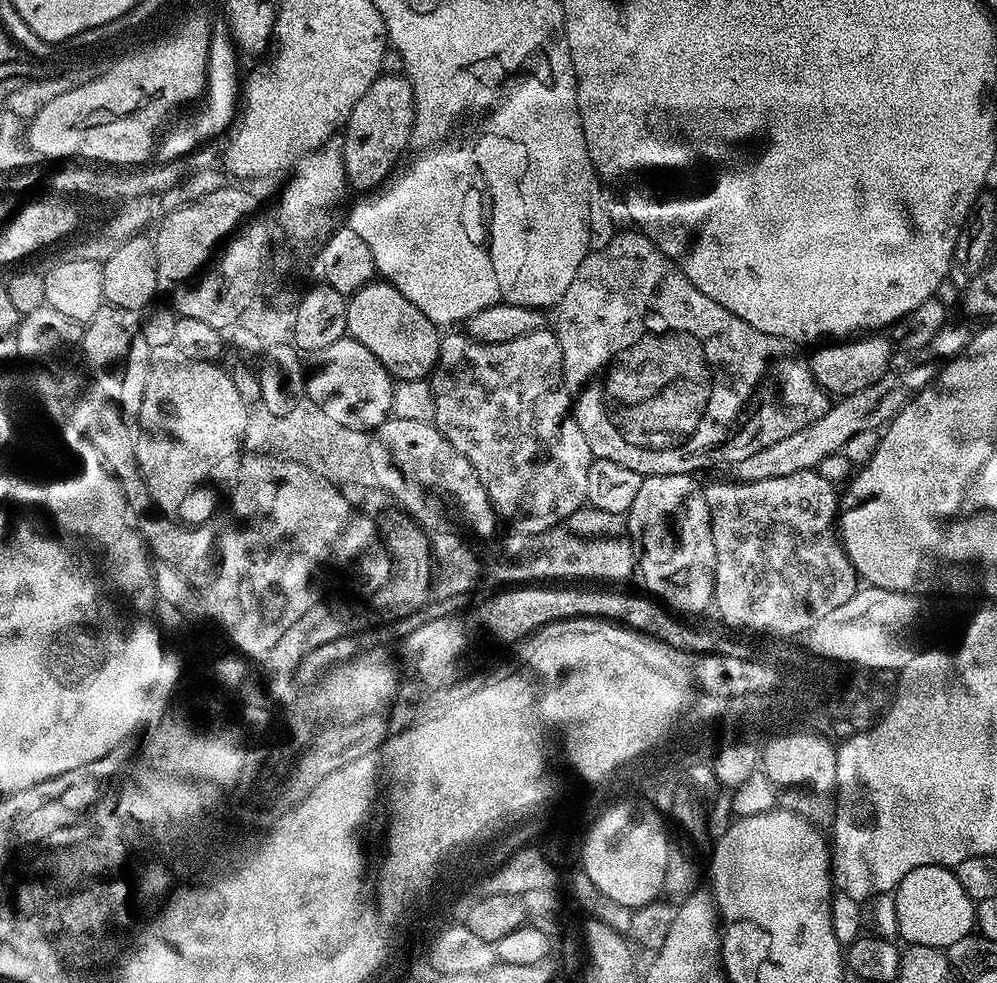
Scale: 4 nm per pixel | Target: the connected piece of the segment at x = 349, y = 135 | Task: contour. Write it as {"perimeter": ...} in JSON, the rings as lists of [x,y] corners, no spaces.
{"perimeter":[[[381,74],[370,86],[370,90],[358,98],[342,129],[344,169],[349,185],[355,191],[357,188],[357,193],[367,194],[377,189],[393,175],[394,169],[409,151],[415,121],[416,99],[407,75]]]}

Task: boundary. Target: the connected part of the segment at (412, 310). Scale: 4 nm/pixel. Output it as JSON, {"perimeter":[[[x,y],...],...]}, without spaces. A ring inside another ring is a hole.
{"perimeter":[[[373,282],[347,297],[347,335],[362,342],[378,362],[387,370],[393,381],[428,380],[436,369],[440,353],[441,329],[410,298],[402,295],[393,284]]]}

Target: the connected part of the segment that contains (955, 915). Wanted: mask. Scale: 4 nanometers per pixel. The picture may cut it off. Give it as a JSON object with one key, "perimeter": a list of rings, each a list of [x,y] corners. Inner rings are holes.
{"perimeter":[[[937,864],[918,866],[918,870],[910,870],[906,878],[895,890],[896,921],[898,922],[898,936],[905,945],[917,944],[918,946],[934,946],[946,950],[958,942],[958,938],[973,935],[976,923],[976,904],[968,897],[966,890],[962,890],[962,882],[958,882],[955,871],[943,868]]]}

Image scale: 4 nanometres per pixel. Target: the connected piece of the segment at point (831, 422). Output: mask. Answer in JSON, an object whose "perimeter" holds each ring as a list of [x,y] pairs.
{"perimeter":[[[912,364],[909,368],[889,370],[878,382],[866,386],[866,390],[854,390],[854,394],[837,399],[829,407],[822,418],[818,418],[810,426],[802,430],[794,430],[782,442],[774,442],[774,446],[766,446],[766,450],[758,450],[758,454],[750,454],[750,458],[742,458],[734,466],[735,479],[740,482],[762,482],[762,478],[786,478],[790,474],[798,474],[798,470],[816,470],[820,463],[831,452],[839,453],[844,443],[854,434],[862,434],[862,430],[876,432],[887,426],[904,408],[905,404],[922,388],[927,388],[934,379],[934,368],[928,364]]]}

